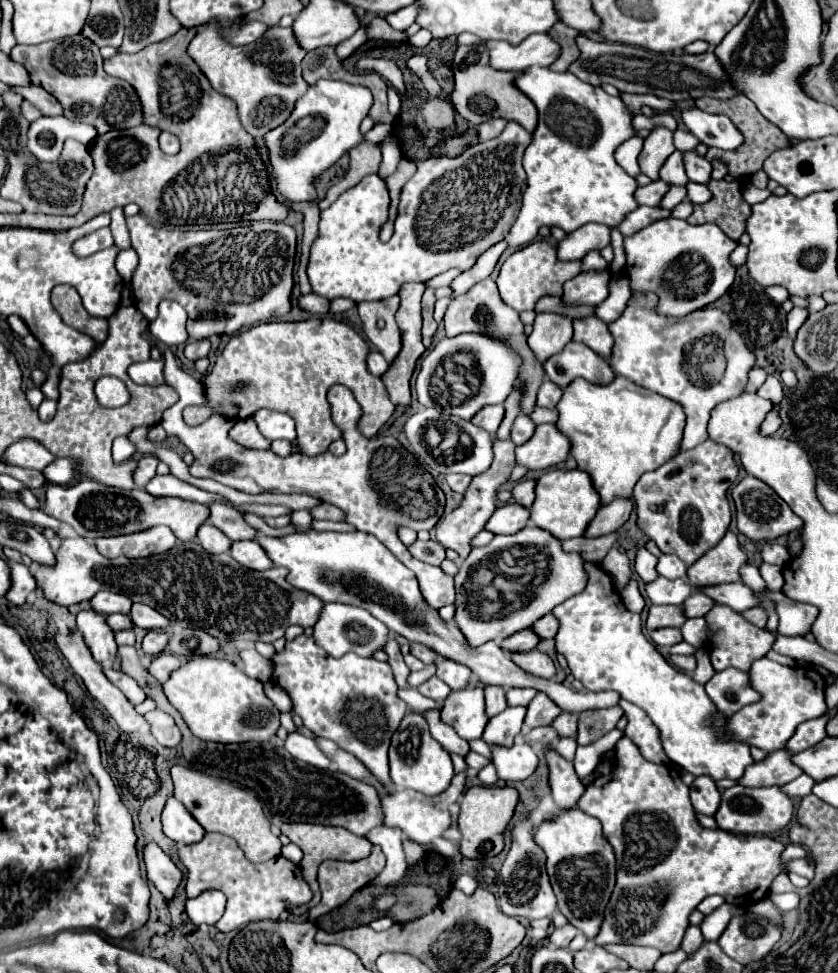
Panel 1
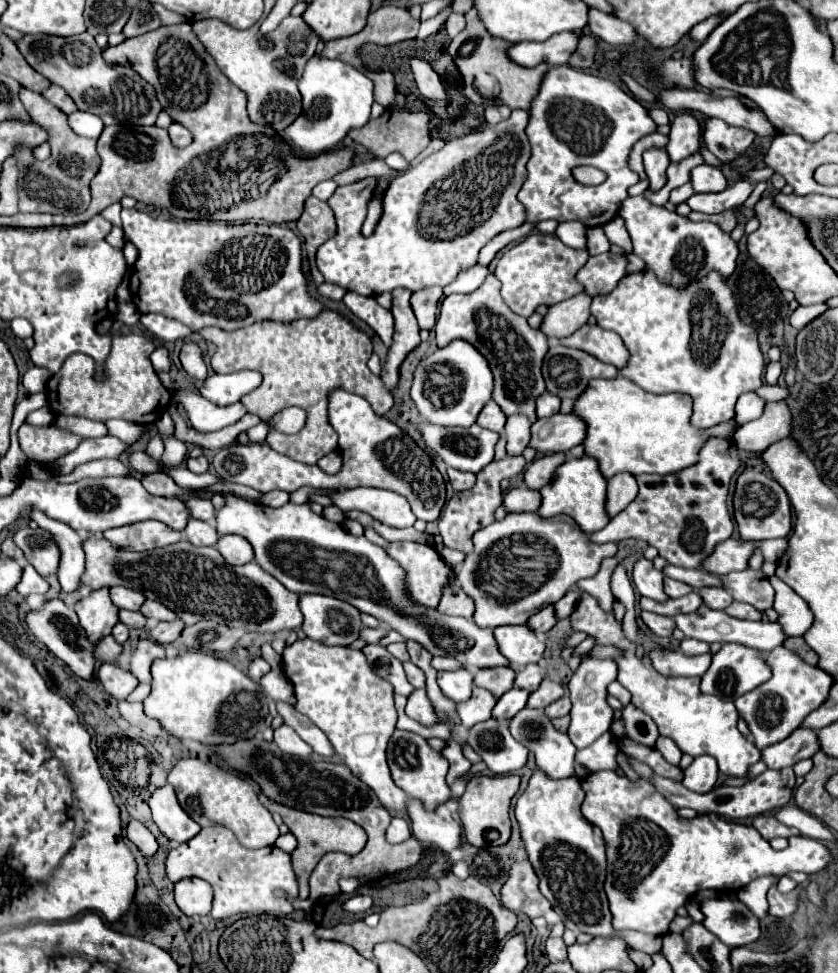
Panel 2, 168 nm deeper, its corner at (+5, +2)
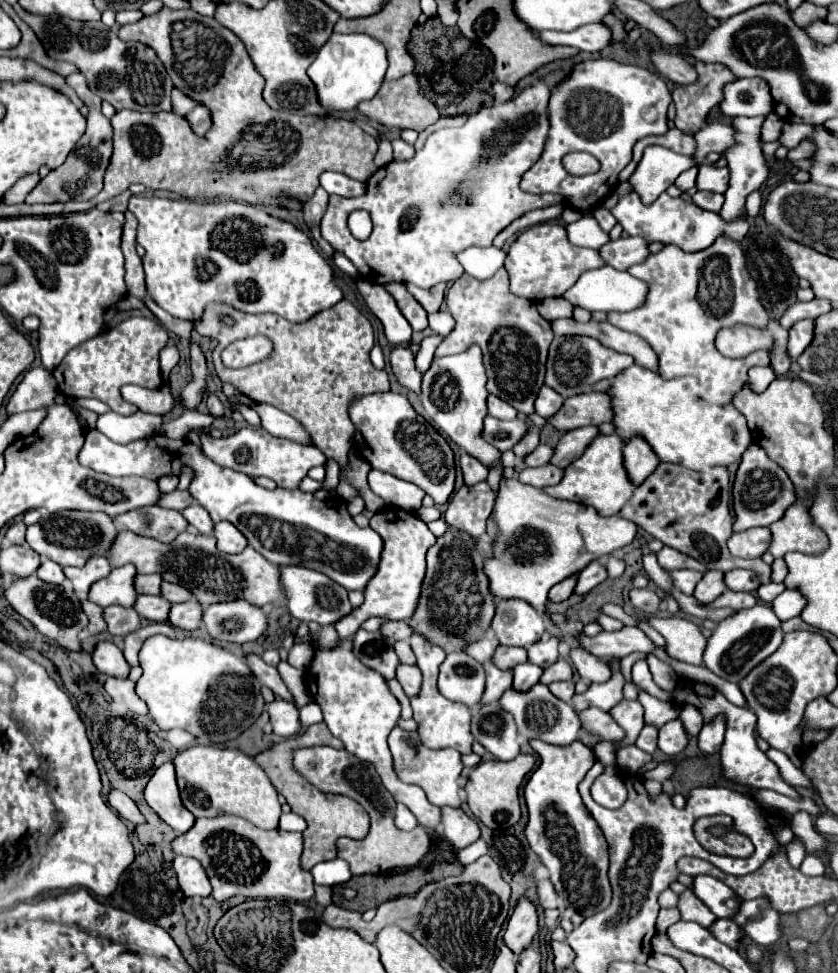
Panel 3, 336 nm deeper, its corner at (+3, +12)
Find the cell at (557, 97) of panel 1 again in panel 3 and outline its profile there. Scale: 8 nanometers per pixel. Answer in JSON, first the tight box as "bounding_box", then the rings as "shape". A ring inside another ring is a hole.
{"bounding_box":[521,58,671,212],"shape":[[[595,58],[595,60],[583,60],[579,62],[557,86],[551,86],[551,98],[549,98],[549,134],[547,134],[547,140],[545,140],[545,148],[543,148],[543,154],[541,158],[523,174],[523,180],[521,180],[521,188],[529,194],[559,194],[563,196],[565,204],[579,210],[579,212],[595,212],[605,198],[609,198],[617,186],[619,186],[619,172],[631,162],[631,150],[633,150],[633,144],[649,134],[665,134],[667,132],[667,106],[671,102],[671,94],[667,90],[667,84],[661,76],[645,70],[645,68],[639,68],[639,66],[631,66],[631,64],[621,64],[621,62],[613,62],[613,60],[607,60],[607,58]],[[569,152],[587,152],[587,154],[593,154],[599,162],[601,162],[601,170],[595,172],[595,174],[587,174],[587,176],[571,176],[563,164],[561,164],[561,158]]]}

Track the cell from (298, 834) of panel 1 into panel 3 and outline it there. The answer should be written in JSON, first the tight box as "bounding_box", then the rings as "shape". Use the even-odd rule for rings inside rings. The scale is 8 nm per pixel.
{"bounding_box":[255,724,369,870],"shape":[[[313,724],[303,734],[299,734],[295,740],[275,744],[267,752],[261,752],[261,754],[255,756],[257,764],[265,770],[271,784],[275,786],[275,790],[281,796],[285,796],[291,810],[295,814],[299,814],[301,818],[305,818],[305,822],[307,822],[307,830],[303,832],[303,854],[301,854],[301,868],[305,868],[305,870],[311,870],[319,862],[333,860],[335,858],[335,842],[341,836],[361,840],[369,832],[369,816],[353,798],[337,796],[337,794],[321,794],[303,776],[299,776],[293,770],[293,766],[291,766],[291,750],[293,748],[303,748],[303,746],[319,746],[319,744],[341,744],[341,740],[337,740],[329,732],[327,724]]]}

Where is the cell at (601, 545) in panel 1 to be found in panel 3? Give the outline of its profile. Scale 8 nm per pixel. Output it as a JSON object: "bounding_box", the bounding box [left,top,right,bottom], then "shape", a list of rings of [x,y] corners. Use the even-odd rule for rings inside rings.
{"bounding_box":[619,462,771,584],"shape":[[[661,462],[655,472],[633,492],[625,502],[619,516],[633,520],[641,530],[661,540],[701,564],[709,570],[729,572],[733,568],[753,570],[761,584],[771,582],[771,566],[763,560],[741,560],[733,558],[727,550],[727,538],[733,534],[733,518],[729,512],[729,470],[725,466],[709,468],[705,472],[693,472],[685,466]]]}

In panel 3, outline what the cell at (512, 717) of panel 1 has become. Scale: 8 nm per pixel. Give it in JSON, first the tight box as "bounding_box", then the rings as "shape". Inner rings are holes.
{"bounding_box":[513,662,543,692],"shape":[[[525,662],[525,664],[519,664],[515,670],[513,670],[513,690],[517,690],[517,692],[525,692],[525,690],[529,690],[533,684],[537,684],[539,682],[539,676],[543,674],[543,670],[539,668],[539,666],[535,666],[535,664],[529,664],[529,662]]]}

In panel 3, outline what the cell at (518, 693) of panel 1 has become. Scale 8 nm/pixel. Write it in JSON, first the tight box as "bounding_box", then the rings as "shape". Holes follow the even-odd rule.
{"bounding_box":[527,636,559,668],"shape":[[[547,636],[539,642],[535,642],[529,650],[527,650],[527,656],[529,656],[529,662],[531,664],[537,664],[541,668],[549,668],[553,662],[557,662],[559,658],[559,652],[557,652],[557,646],[559,646],[559,640],[553,638],[553,636]]]}

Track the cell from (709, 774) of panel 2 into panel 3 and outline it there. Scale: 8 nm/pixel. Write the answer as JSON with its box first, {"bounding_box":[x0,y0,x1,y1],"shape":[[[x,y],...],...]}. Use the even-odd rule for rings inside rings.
{"bounding_box":[697,718,725,754],"shape":[[[717,718],[711,724],[705,724],[699,732],[697,738],[697,746],[703,754],[717,754],[723,742],[723,732],[725,732],[725,722],[723,718]]]}

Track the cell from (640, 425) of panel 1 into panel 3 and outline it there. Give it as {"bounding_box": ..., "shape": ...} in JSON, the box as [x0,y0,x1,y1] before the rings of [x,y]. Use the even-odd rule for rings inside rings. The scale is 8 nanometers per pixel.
{"bounding_box":[607,364,751,470],"shape":[[[633,364],[611,380],[607,392],[613,396],[615,434],[623,442],[629,440],[629,436],[645,436],[645,442],[657,452],[661,462],[681,464],[691,470],[729,466],[737,462],[751,444],[745,416],[733,404],[721,408],[703,402],[699,398],[699,382],[693,376],[665,380],[653,370]]]}

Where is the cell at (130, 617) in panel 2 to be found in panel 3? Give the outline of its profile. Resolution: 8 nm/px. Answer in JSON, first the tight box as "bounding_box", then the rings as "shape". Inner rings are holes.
{"bounding_box":[133,596,171,622],"shape":[[[137,596],[133,608],[141,618],[147,618],[151,622],[165,622],[171,604],[161,596]]]}

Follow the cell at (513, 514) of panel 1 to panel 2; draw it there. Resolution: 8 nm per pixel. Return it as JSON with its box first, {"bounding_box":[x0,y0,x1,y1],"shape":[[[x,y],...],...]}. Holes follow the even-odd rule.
{"bounding_box":[505,486,541,512],"shape":[[[527,486],[513,488],[505,496],[505,508],[507,508],[507,512],[515,512],[515,510],[537,512],[539,506],[541,506],[541,494],[539,494],[539,490],[531,490]]]}

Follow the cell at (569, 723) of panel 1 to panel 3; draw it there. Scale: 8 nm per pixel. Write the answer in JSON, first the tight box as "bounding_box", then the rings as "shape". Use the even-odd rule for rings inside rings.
{"bounding_box":[549,680,575,702],"shape":[[[565,680],[565,682],[553,682],[549,684],[549,690],[553,692],[553,696],[557,696],[563,702],[569,702],[571,696],[575,694],[575,682],[573,680]]]}

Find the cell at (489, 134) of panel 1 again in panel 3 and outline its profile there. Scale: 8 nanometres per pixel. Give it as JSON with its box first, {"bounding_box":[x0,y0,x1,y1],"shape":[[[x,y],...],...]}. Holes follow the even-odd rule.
{"bounding_box":[493,82,515,102],"shape":[[[499,82],[493,84],[493,98],[495,98],[495,102],[509,102],[513,98],[513,94],[515,94],[515,90],[511,86],[499,84]]]}

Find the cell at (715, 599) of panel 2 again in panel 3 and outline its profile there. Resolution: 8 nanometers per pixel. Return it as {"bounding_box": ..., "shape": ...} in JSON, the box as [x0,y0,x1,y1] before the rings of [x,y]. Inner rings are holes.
{"bounding_box":[725,570,757,592],"shape":[[[729,570],[725,574],[725,586],[729,590],[745,590],[745,592],[755,592],[757,586],[757,576],[751,570]]]}

